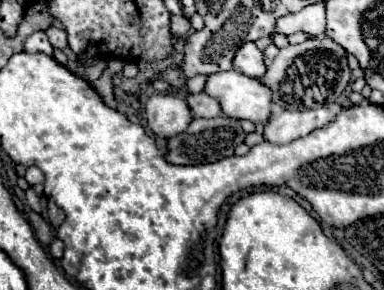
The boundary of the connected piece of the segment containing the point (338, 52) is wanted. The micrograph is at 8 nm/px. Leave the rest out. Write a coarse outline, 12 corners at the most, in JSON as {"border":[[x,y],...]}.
{"border":[[330,37],[280,49],[262,83],[288,111],[336,103],[350,79]]}

